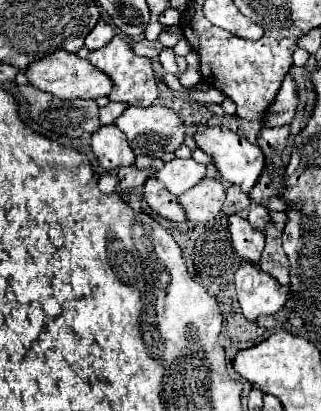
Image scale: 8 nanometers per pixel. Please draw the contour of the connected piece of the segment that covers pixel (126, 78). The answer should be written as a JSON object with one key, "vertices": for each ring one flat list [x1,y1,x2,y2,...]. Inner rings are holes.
{"vertices":[[114,35,112,41,96,51,88,53,88,61,92,61,92,65,100,71,104,71,106,75,110,75,110,79,114,81,114,89,108,95,110,101,126,101,130,105,138,105,138,107,148,107,154,103,154,99,158,97,158,87,156,87,156,77,152,73,152,61,148,57,140,57,134,53,134,49,130,47,128,41,124,41,122,37]]}

